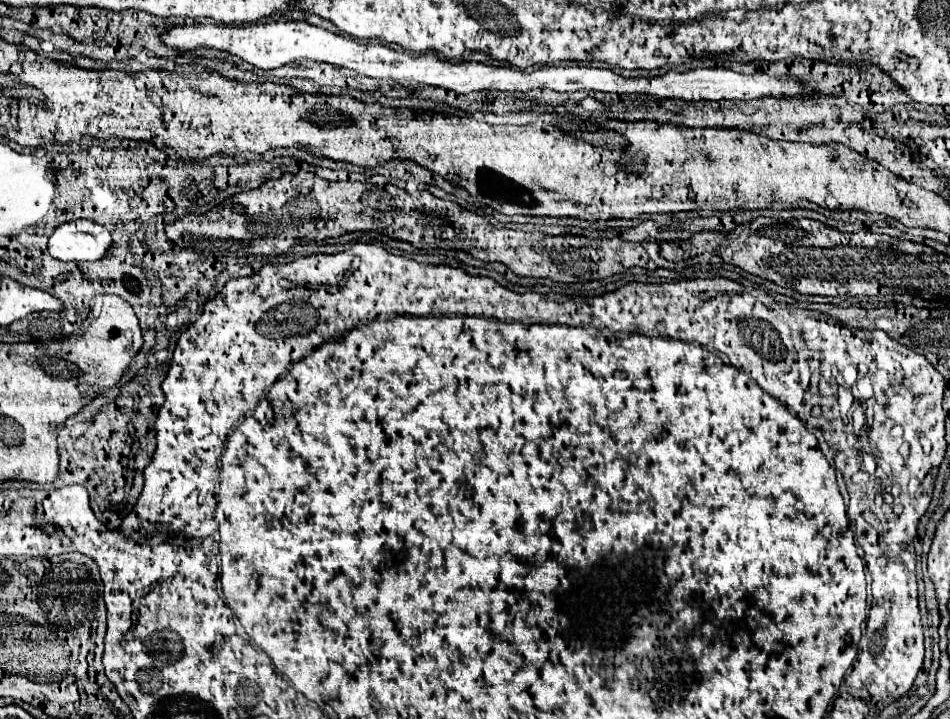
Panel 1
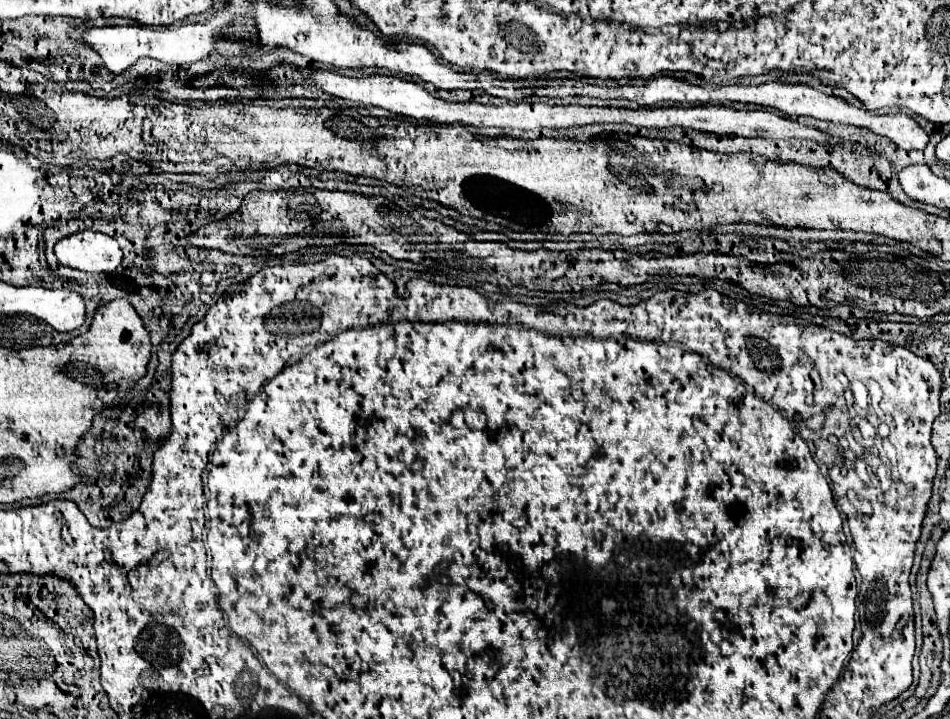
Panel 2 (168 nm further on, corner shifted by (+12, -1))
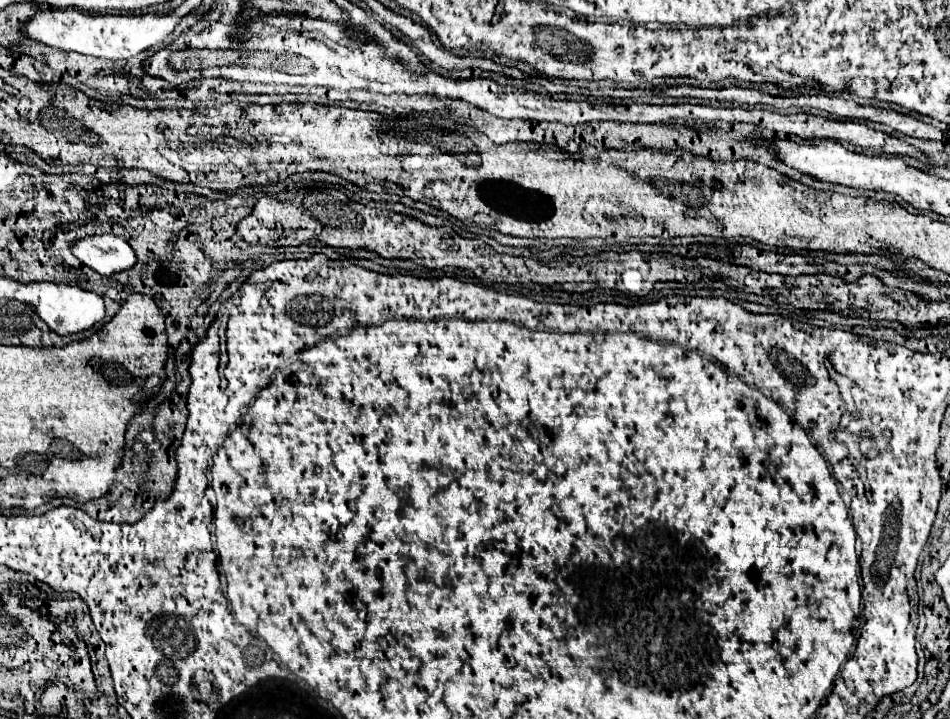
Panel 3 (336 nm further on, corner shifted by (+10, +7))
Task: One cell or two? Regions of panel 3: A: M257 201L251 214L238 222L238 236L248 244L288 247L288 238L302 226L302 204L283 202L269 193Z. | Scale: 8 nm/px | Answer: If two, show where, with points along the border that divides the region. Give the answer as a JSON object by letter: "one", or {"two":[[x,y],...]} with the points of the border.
{"A":"one"}

